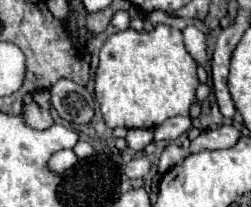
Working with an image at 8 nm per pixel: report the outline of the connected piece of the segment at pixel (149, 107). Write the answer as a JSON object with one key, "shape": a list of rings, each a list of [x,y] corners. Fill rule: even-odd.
{"shape":[[[158,24],[158,26],[144,30],[144,32],[136,32],[132,28],[128,28],[124,32],[116,32],[106,40],[106,44],[102,46],[102,50],[98,54],[94,96],[100,104],[104,124],[112,130],[116,126],[156,128],[172,116],[188,116],[190,104],[196,102],[196,96],[194,96],[196,86],[198,86],[196,62],[192,60],[192,56],[184,48],[182,32],[178,28],[172,28],[166,24]]]}

